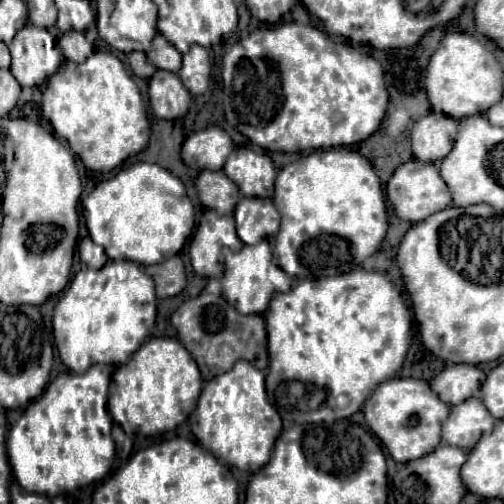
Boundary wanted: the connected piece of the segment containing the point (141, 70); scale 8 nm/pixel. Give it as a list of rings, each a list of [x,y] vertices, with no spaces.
[[[129,53],[127,59],[129,59],[129,65],[131,65],[131,71],[133,71],[137,77],[149,79],[149,77],[157,71],[157,67],[147,61],[145,53]]]

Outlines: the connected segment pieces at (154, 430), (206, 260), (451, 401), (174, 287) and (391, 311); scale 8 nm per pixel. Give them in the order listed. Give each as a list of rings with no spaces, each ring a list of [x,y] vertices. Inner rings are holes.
[[[153,337],[145,341],[139,347],[139,351],[135,351],[135,355],[131,357],[127,365],[116,368],[109,387],[107,408],[111,417],[117,421],[126,434],[150,436],[173,431],[179,423],[183,423],[187,415],[191,413],[191,407],[195,407],[199,393],[201,393],[201,375],[189,351],[175,338]]]
[[[207,209],[189,243],[191,265],[195,273],[219,279],[225,261],[223,249],[239,251],[241,247],[243,243],[235,233],[233,215],[217,215],[213,209]]]
[[[451,365],[445,367],[431,381],[431,389],[447,405],[459,405],[469,397],[479,395],[479,387],[485,381],[485,373],[475,365]]]
[[[179,255],[169,257],[167,261],[159,263],[159,265],[149,265],[145,267],[145,273],[149,273],[155,281],[155,289],[157,289],[157,297],[173,297],[177,293],[181,293],[185,289],[185,265],[181,261]]]
[[[355,267],[349,273],[335,277],[301,279],[287,293],[275,293],[265,313],[269,349],[266,387],[269,393],[273,393],[285,379],[321,385],[328,391],[325,406],[318,409],[321,422],[329,424],[349,418],[363,407],[365,397],[369,397],[369,393],[373,393],[381,381],[395,377],[395,373],[401,369],[410,345],[412,323],[411,313],[399,289],[395,289],[387,275],[379,271]]]

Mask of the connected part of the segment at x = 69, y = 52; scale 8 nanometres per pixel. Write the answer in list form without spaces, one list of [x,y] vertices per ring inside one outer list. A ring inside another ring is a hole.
[[[67,31],[59,37],[59,47],[69,61],[85,61],[93,53],[93,45],[79,31]]]

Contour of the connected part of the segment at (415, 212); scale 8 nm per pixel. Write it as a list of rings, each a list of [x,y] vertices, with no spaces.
[[[423,161],[403,163],[401,167],[397,167],[393,177],[387,181],[387,197],[393,203],[397,217],[401,217],[409,223],[419,223],[425,217],[451,205],[451,193],[445,185],[445,181],[441,179],[437,167],[433,163],[423,163]]]

